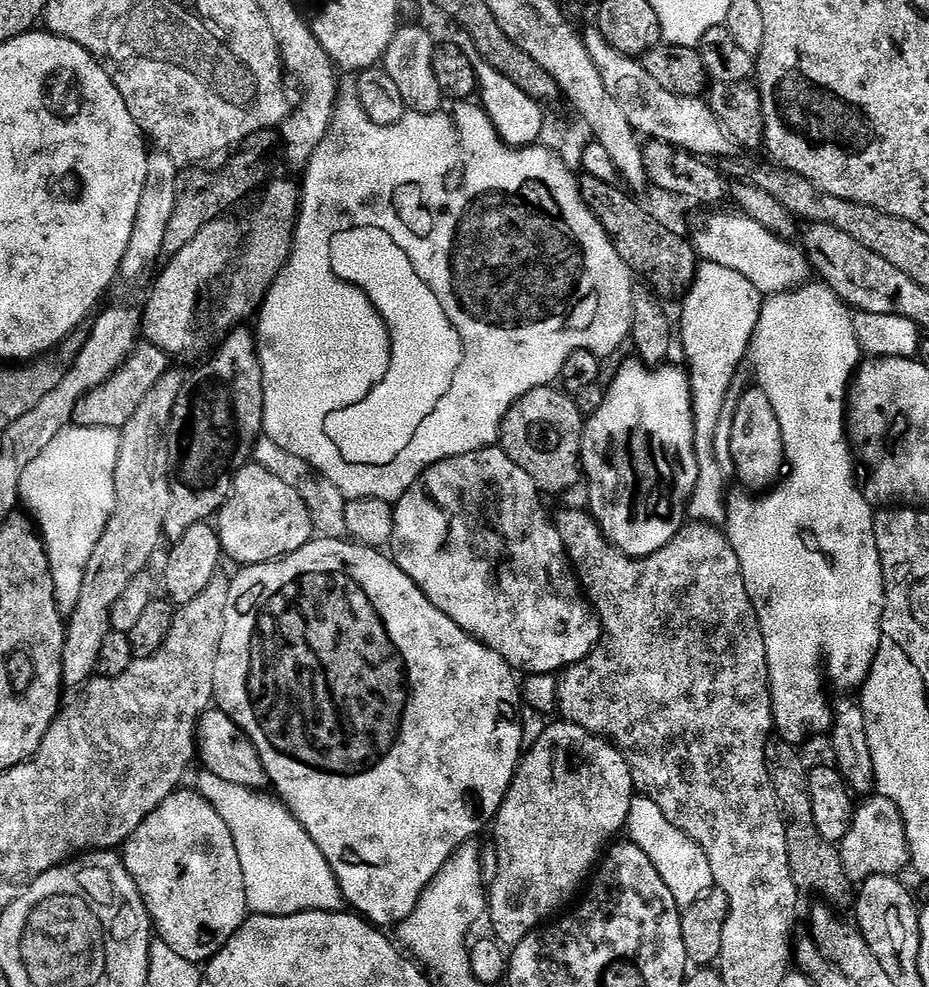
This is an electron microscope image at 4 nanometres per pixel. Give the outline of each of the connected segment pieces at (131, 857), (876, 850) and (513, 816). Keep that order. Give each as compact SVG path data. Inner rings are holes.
M177 790L166 798L166 802L159 804L153 812L146 817L138 826L138 830L134 830L134 834L122 845L122 853L124 852L124 868L128 871L130 879L136 883L136 888L140 891L139 899L145 905L155 931L158 933L159 939L176 954L182 958L189 960L194 965L200 966L212 959L214 954L218 954L218 950L222 950L226 946L226 942L239 928L244 925L246 917L249 915L248 899L244 890L244 879L242 878L242 866L238 862L238 850L234 846L234 838L226 822L222 822L222 818L208 805L208 801L203 799L199 791L184 792L185 790Z
M872 794L865 800L868 801L861 808L859 805L853 811L850 830L846 830L846 838L842 838L838 845L845 877L849 881L860 880L859 882L868 882L873 878L899 877L899 872L903 868L907 869L910 864L902 814L898 806L894 806L894 802L885 796Z
M559 723L548 724L521 755L512 785L490 824L492 840L496 843L496 877L493 880L491 877L486 888L486 916L492 919L494 927L504 928L504 936L509 942L535 932L551 917L548 915L555 908L562 907L576 891L581 891L602 853L609 847L611 836L625 827L628 805L634 799L631 775L624 774L619 784L604 769L607 760L617 759L616 749L607 740L576 724Z

